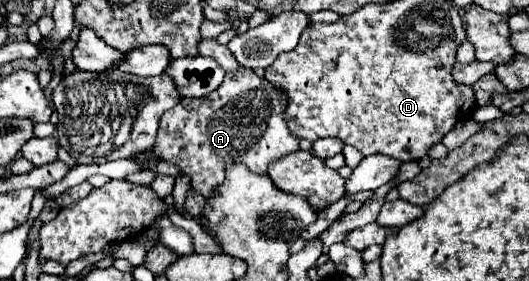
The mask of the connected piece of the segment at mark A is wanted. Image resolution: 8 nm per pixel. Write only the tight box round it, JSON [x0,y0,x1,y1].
[154,70,298,200]

